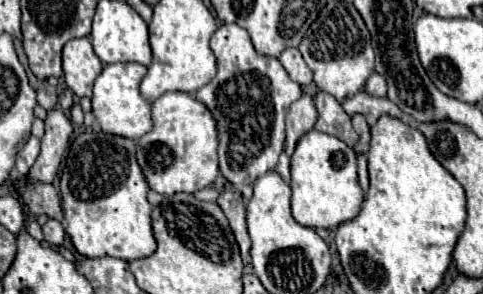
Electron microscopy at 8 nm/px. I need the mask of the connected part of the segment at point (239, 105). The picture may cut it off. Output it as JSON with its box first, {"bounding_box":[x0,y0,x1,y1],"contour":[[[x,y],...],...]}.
{"bounding_box":[194,24,302,202],"contour":[[[222,24],[210,38],[216,56],[218,74],[202,86],[194,98],[210,108],[218,128],[220,172],[226,182],[242,192],[244,202],[252,196],[258,174],[276,170],[278,156],[284,150],[284,120],[290,104],[302,96],[302,88],[290,80],[276,58],[258,56],[250,36],[238,24]]]}

